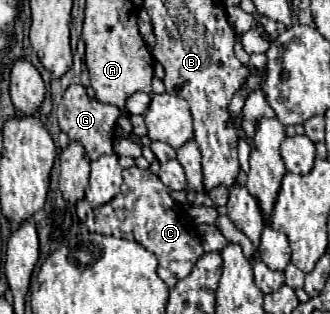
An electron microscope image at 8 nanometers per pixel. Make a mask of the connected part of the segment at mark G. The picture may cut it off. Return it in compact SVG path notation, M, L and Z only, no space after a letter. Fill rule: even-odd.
M69 85L69 89L63 95L63 101L59 103L59 109L57 109L57 119L59 119L61 131L67 133L71 141L81 143L91 161L99 159L101 155L113 153L113 133L115 133L119 115L121 115L121 111L117 107L103 105L97 99L89 99L83 85Z

